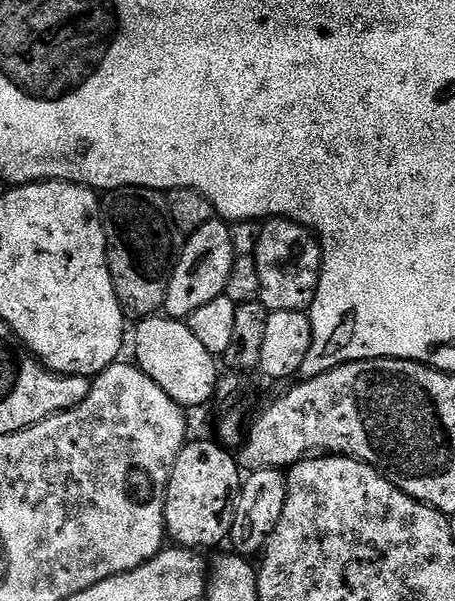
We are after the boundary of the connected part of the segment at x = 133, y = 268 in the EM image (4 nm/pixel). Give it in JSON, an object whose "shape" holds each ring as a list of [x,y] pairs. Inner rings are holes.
{"shape":[[[124,186],[103,199],[102,217],[108,241],[110,276],[125,319],[159,315],[164,310],[166,292],[182,249],[174,220],[170,220],[167,197],[158,190]]]}

